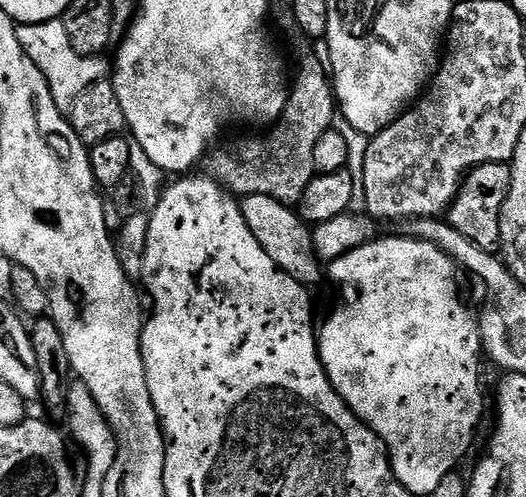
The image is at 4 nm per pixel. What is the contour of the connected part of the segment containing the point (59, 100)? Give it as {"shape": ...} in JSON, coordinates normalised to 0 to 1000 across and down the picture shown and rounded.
{"shape":[[[116,38],[76,44],[74,48],[34,48],[38,93],[61,125],[84,149],[91,165],[91,181],[99,181],[99,197],[106,213],[129,221],[186,161],[196,159],[205,145],[205,129],[194,113],[154,113],[137,101],[137,85],[129,85],[129,60],[118,50]]]}

